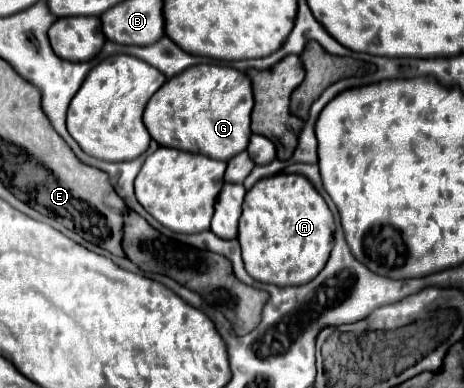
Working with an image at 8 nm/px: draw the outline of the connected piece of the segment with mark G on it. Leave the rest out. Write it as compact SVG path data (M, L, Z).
M195 65L165 81L149 99L143 123L151 137L163 147L229 161L233 155L247 149L251 137L251 109L253 91L245 73L223 65Z

